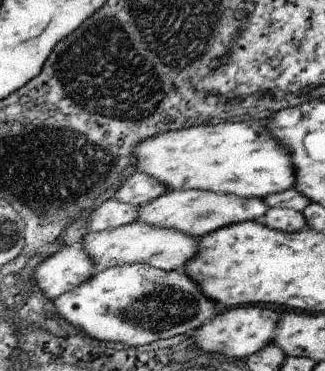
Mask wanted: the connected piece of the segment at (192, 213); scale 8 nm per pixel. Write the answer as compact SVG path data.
M180 189L180 191L168 191L152 199L144 207L140 207L136 215L136 223L166 227L166 229L182 231L194 239L200 239L206 237L208 233L214 233L216 229L226 229L242 221L256 221L258 217L266 217L268 209L270 207L264 203L264 199L236 197L230 193L210 193L198 189Z

